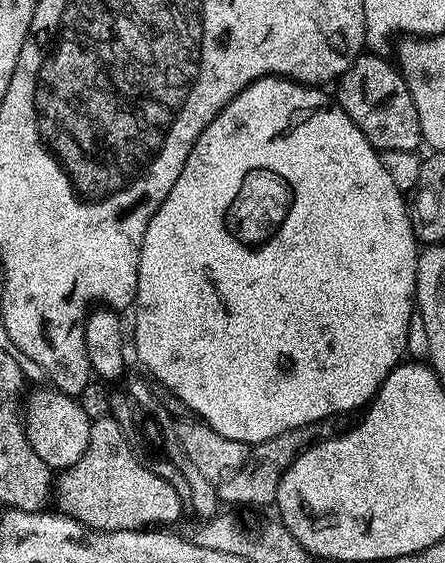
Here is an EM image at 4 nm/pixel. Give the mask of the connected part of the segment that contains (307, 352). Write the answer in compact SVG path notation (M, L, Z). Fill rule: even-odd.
M266 75L263 79L258 79L249 84L197 137L189 157L185 161L185 169L181 169L181 177L177 177L173 189L169 189L169 197L161 201L157 213L149 221L149 229L145 229L145 241L141 245L141 257L139 258L139 276L137 277L137 293L133 304L135 311L135 347L133 343L133 355L139 358L139 363L148 371L156 384L164 383L162 386L168 391L172 391L184 405L192 416L198 417L202 422L209 424L212 429L221 437L229 437L233 441L241 441L248 445L254 445L265 441L269 437L277 437L286 431L292 431L298 427L310 427L322 424L322 419L327 419L330 415L339 415L342 411L355 411L366 408L367 404L375 398L379 392L379 386L385 381L385 377L394 367L398 367L404 358L403 350L407 347L407 334L411 331L411 319L413 323L413 304L415 303L415 274L419 264L420 244L417 242L411 224L411 212L408 200L404 192L393 185L393 180L389 178L389 172L385 170L385 165L380 152L375 150L372 143L353 125L349 113L341 109L341 105L326 90L315 85L297 83L294 79L284 79L281 75Z

